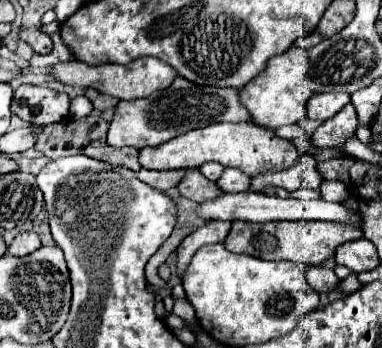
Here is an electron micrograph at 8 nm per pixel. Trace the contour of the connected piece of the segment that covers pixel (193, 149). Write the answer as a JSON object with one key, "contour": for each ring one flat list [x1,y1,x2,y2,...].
{"contour":[[215,123,203,129,187,131,163,145,141,149,139,163,143,169,163,171,163,169,197,169,207,161,217,161,225,167,237,167,247,175,263,171,283,171,295,165,299,151,295,143,277,137,271,129,263,129,255,123]]}

